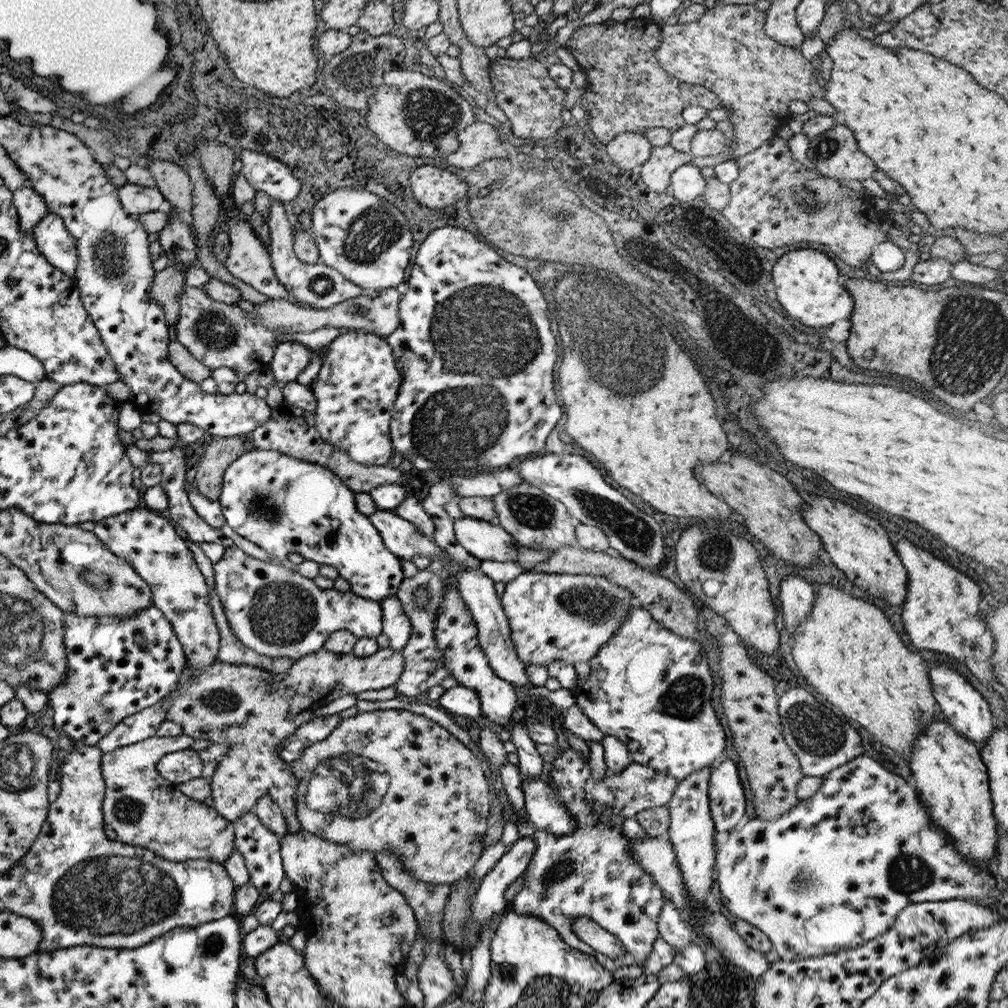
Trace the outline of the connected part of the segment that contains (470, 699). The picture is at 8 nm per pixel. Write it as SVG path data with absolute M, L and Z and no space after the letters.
M459 685L444 690L434 704L450 716L460 716L467 719L480 711L479 699L475 691Z

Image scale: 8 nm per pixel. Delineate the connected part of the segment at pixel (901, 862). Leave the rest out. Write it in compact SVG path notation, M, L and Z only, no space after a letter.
M863 754L830 770L823 776L819 790L811 798L803 798L798 801L796 806L791 807L789 812L777 818L769 819L753 816L744 820L732 830L727 831L727 833L727 840L721 845L716 845L714 842L714 865L717 866L717 872L719 872L714 879L714 886L719 889L719 900L732 916L748 922L751 926L766 934L771 948L784 961L820 957L821 955L828 955L859 946L861 942L867 942L869 938L877 938L877 934L885 932L893 924L894 917L899 914L899 910L911 903L937 902L959 898L966 900L975 897L991 898L1003 896L1004 894L1003 890L997 888L997 880L995 880L993 873L981 867L976 867L971 861L966 861L959 856L958 852L955 852L950 837L947 837L941 829L938 829L938 826L931 820L918 799L917 792L909 787L907 781L900 775L887 771L874 759Z

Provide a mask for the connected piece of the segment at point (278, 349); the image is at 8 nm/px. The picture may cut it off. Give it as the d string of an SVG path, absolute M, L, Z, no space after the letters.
M282 341L276 344L270 368L275 382L279 385L296 380L296 376L305 368L309 361L310 352L296 341Z

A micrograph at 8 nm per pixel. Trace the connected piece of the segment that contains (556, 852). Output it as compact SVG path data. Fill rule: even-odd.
M560 741L557 751L557 757L552 760L546 774L549 774L551 786L565 810L575 821L575 830L566 835L552 835L546 830L534 830L532 836L535 841L535 850L522 874L524 879L521 888L516 890L508 909L516 911L517 914L528 914L541 919L557 931L567 946L589 955L610 972L623 966L631 966L631 964L642 967L651 952L653 941L658 937L655 924L663 906L663 894L649 873L646 873L639 863L625 852L628 850L628 840L622 835L622 824L625 818L634 817L642 810L668 803L678 780L635 762L629 763L620 773L606 770L602 779L595 780L590 777L588 760L585 760L577 750ZM575 917L588 918L612 934L623 946L624 953L615 958L609 958L581 942L570 929L570 924Z

